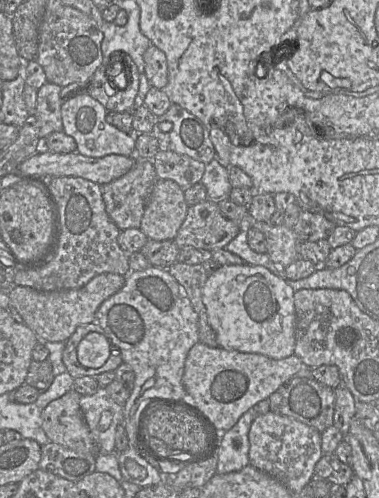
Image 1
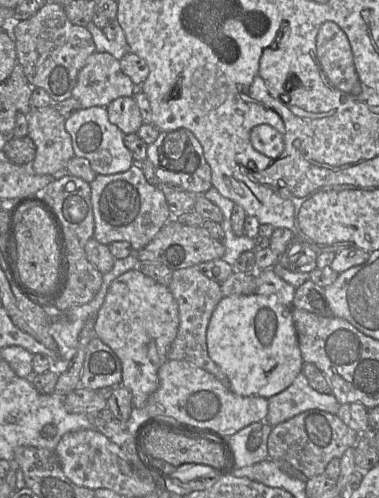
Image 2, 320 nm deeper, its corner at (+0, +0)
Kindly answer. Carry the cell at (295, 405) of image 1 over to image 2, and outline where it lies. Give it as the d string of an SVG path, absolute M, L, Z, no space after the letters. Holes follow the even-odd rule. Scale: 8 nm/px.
M314 409L302 412L282 423L272 427L268 437L268 456L274 461L285 461L295 469L299 470L304 479L323 474L327 464L334 458L341 458L344 452L354 447L359 439L359 433L348 427L336 414Z

